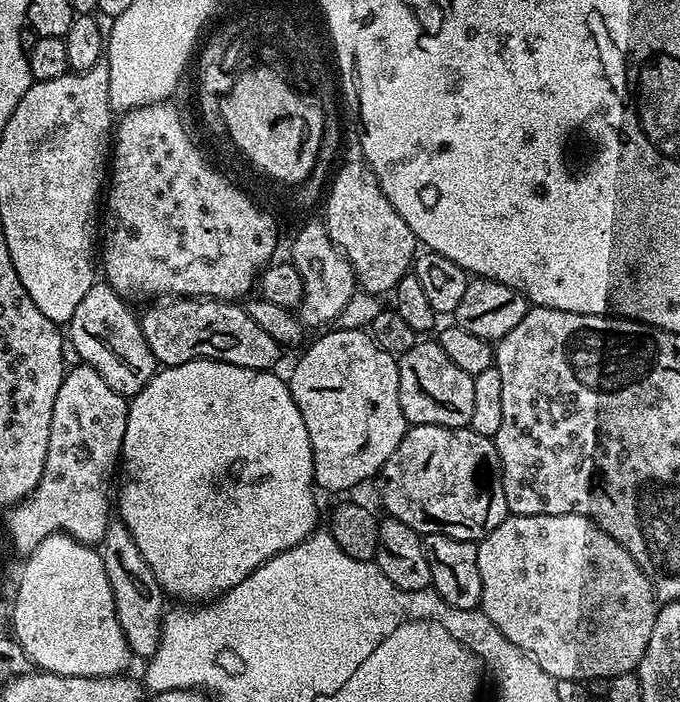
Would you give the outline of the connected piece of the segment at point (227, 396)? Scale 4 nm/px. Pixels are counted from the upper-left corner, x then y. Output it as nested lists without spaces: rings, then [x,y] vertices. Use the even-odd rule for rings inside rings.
[[[191,360],[182,366],[167,366],[157,370],[150,382],[146,382],[146,386],[142,386],[142,390],[137,396],[128,400],[128,417],[126,418],[126,434],[122,442],[122,476],[124,472],[124,481],[120,484],[120,512],[119,519],[124,521],[126,527],[130,530],[130,534],[134,538],[134,543],[138,546],[138,550],[142,550],[142,558],[146,558],[146,566],[150,566],[150,570],[154,570],[154,578],[160,583],[161,588],[169,597],[177,596],[180,602],[208,602],[213,598],[229,592],[234,586],[238,586],[238,582],[242,582],[254,570],[258,570],[258,566],[262,566],[270,558],[274,558],[280,552],[290,550],[302,542],[313,532],[317,531],[316,524],[316,500],[312,497],[312,488],[314,489],[314,477],[312,474],[312,447],[310,446],[310,434],[306,434],[306,422],[302,422],[302,414],[298,414],[298,406],[294,402],[294,398],[288,389],[287,379],[282,375],[275,376],[277,373],[272,370],[250,370],[246,366],[230,366],[230,362],[222,362],[221,360]]]

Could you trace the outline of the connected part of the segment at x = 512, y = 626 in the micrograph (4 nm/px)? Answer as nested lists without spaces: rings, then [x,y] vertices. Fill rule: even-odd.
[[[571,512],[570,514],[554,514],[553,516],[513,516],[504,517],[504,520],[483,540],[476,544],[478,550],[478,575],[482,577],[482,594],[480,595],[479,611],[483,612],[490,622],[514,646],[518,646],[546,674],[558,680],[583,680],[594,678],[611,678],[623,672],[635,672],[640,664],[642,654],[646,654],[646,646],[650,642],[650,630],[654,630],[654,618],[658,611],[656,593],[652,591],[652,582],[647,574],[640,569],[638,562],[630,558],[630,554],[621,544],[614,542],[610,534],[606,534],[597,524],[584,516]]]

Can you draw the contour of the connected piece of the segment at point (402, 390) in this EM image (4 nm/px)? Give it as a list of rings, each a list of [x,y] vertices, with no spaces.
[[[421,339],[410,350],[399,353],[398,356],[398,398],[402,406],[402,414],[409,425],[429,424],[430,426],[446,426],[447,428],[467,428],[474,418],[474,376],[466,374],[442,350],[435,339]]]

